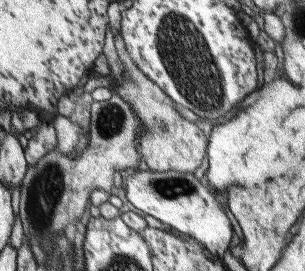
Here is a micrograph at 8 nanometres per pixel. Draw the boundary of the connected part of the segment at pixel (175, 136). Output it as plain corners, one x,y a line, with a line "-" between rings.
122,31
116,34
116,47
121,57
123,66
123,81
118,85
118,91
125,100
131,104
134,111
143,121
143,132
141,133
139,150
143,159
150,169
156,172
181,171
182,173
194,173
206,155
209,137
204,135
202,129
194,122
182,118
177,110
177,103
168,97
164,90
156,85
144,70
136,65
132,54
128,49
128,42
122,35

